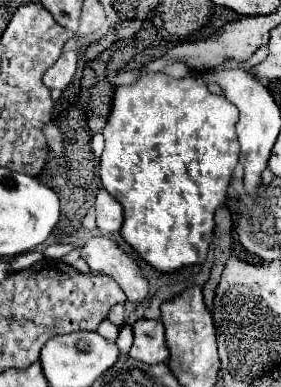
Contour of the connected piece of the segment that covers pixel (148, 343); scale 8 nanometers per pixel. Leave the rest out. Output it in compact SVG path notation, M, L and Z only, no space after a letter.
M138 319L132 323L134 343L130 349L130 357L144 363L168 363L168 347L164 343L164 325L162 321Z

